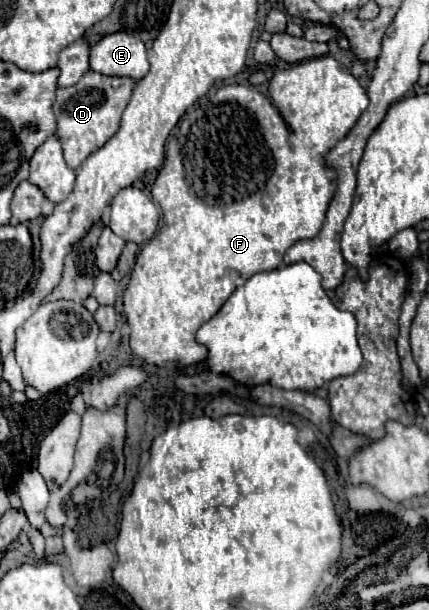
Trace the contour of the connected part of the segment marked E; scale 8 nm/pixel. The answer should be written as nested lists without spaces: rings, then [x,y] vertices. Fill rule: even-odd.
[[[113,32],[91,48],[91,70],[105,76],[125,76],[139,82],[147,70],[145,44],[129,32]]]

